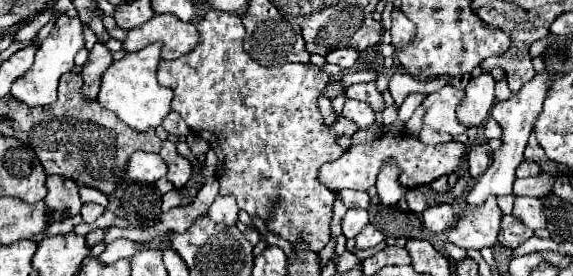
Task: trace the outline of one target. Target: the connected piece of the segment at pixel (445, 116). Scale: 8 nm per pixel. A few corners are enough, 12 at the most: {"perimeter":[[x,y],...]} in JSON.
{"perimeter":[[445,86],[429,94],[423,124],[451,136],[465,132],[455,106],[465,92]]}

